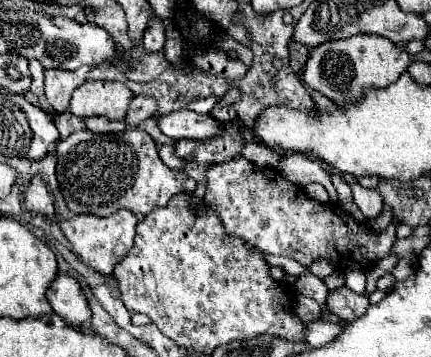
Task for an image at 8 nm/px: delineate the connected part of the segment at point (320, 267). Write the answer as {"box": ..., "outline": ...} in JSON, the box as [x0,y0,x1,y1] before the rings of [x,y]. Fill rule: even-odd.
{"box":[310,261,334,279],"outline":[[[316,261],[316,263],[312,263],[310,273],[316,275],[316,277],[320,277],[320,279],[324,279],[324,277],[328,277],[328,275],[332,273],[332,269],[334,269],[334,267],[332,267],[328,261]]]}

